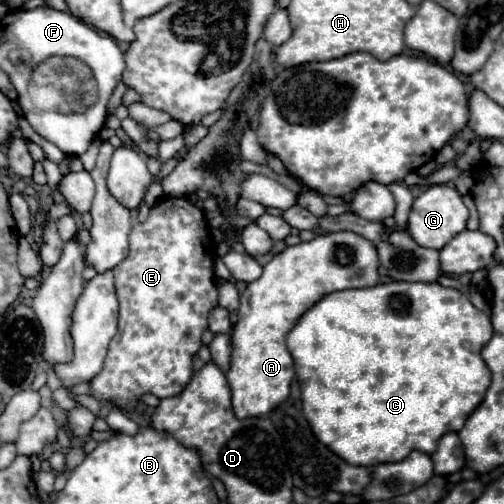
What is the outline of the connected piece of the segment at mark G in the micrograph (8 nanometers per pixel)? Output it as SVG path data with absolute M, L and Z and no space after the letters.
M436 184L414 200L408 218L408 232L416 244L424 248L442 250L456 234L460 234L460 230L466 230L466 222L468 222L468 208L464 206L460 192L448 184Z

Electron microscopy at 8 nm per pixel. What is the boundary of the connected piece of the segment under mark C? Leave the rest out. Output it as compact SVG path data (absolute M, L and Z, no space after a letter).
M388 282L378 284L372 288L360 288L360 290L340 290L324 296L320 302L316 302L292 328L292 332L286 338L286 346L294 358L296 376L302 388L302 412L308 418L308 424L312 426L312 432L320 442L324 442L334 454L340 454L348 464L354 466L376 466L380 462L400 462L404 460L412 450L420 450L426 454L432 454L436 450L436 442L446 432L460 432L470 412L484 400L484 394L490 386L490 370L486 362L480 356L480 350L490 342L492 338L492 324L490 316L486 316L482 310L474 308L468 296L464 296L460 290L444 288L438 282Z

